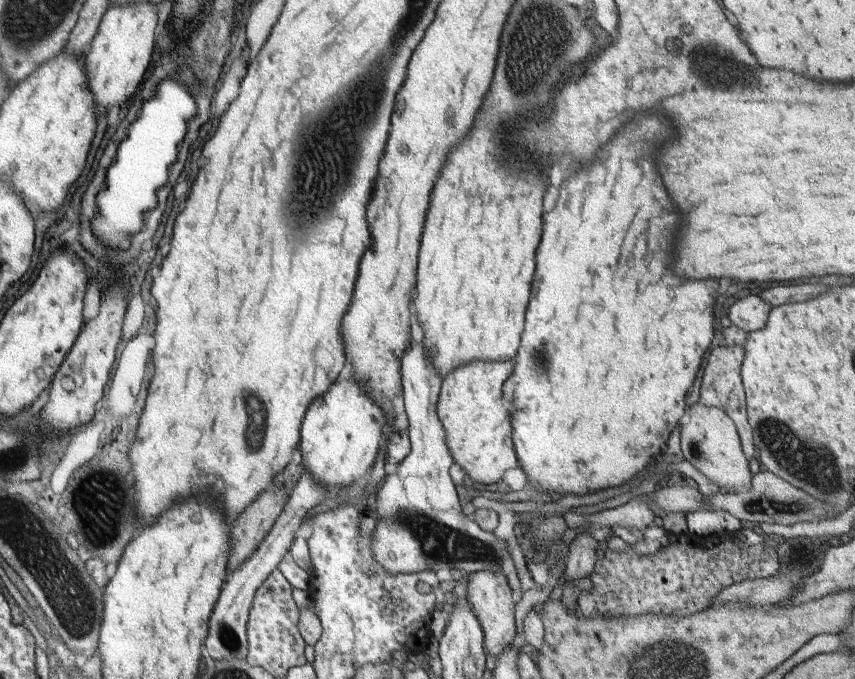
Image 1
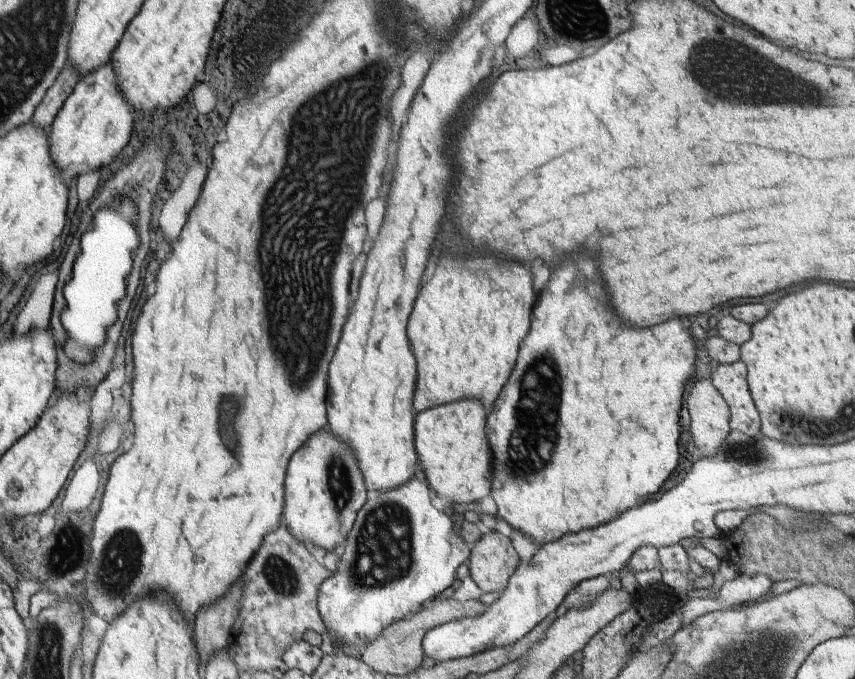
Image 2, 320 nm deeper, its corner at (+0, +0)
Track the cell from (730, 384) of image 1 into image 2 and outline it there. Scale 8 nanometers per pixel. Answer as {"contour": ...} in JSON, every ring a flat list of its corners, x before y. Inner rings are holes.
{"contour":[[740,360,731,365,719,365,711,376,713,385,728,403,732,431,740,431,748,436,761,432,761,420,747,383,747,368]]}

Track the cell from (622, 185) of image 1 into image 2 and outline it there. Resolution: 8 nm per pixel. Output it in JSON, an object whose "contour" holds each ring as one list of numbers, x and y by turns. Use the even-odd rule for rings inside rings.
{"contour":[[580,258,576,262,576,266,578,266,578,270,574,270,572,262,568,262,560,268,556,268,550,274,546,288,538,294,538,302,535,302,532,309,530,332,520,343,516,364,504,388,495,400,493,409,487,416,485,428,493,454,491,491,489,494,496,502,497,516,508,522,514,530,519,530,526,538,540,544,540,546,560,540,568,533,577,533,612,522,623,512,644,504,644,501,652,498,662,488,662,484,676,470,678,460,680,460,678,440,680,440,680,434,683,431,679,421,682,394,684,394,686,382,690,380,696,366,694,363,696,362,696,350,694,349,696,338,692,336,690,318,686,318,686,320,684,318,670,319,670,322,652,326,648,330,626,328,626,326,622,326,618,316,608,306,608,298,606,298,606,292,604,292,604,286,602,286,602,278,596,272,594,260]]}

